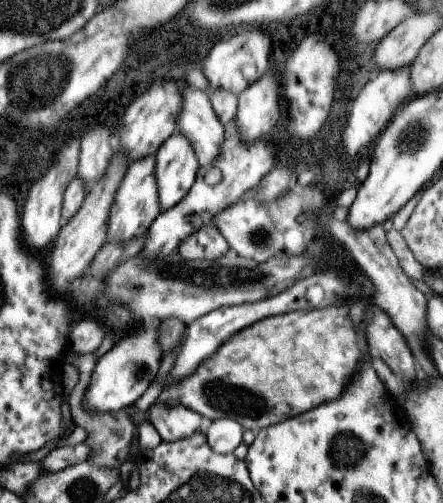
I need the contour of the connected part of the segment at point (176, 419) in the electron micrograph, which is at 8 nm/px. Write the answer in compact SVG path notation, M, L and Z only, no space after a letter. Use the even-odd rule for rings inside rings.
M155 402L147 408L146 418L161 441L173 442L192 435L197 430L197 422L201 417L195 411L180 404Z

